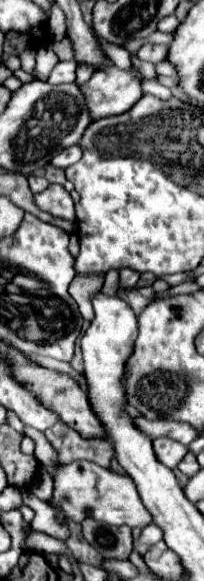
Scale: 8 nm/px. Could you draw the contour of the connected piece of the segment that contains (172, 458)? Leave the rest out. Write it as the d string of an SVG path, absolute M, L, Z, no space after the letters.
M158 437L152 441L156 457L160 461L164 461L166 467L176 469L176 465L182 461L182 457L188 453L188 449L184 445L180 445L178 441L172 441L170 437Z

